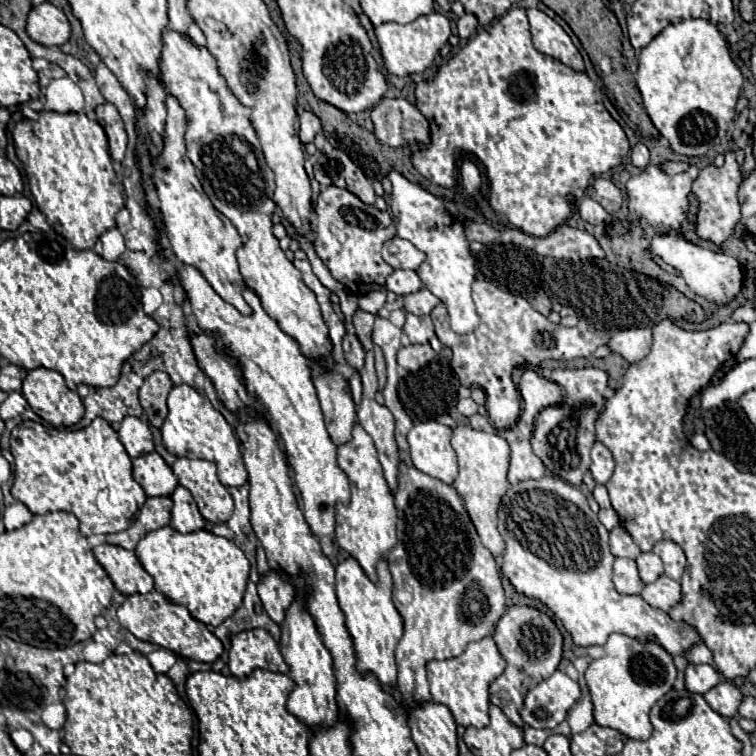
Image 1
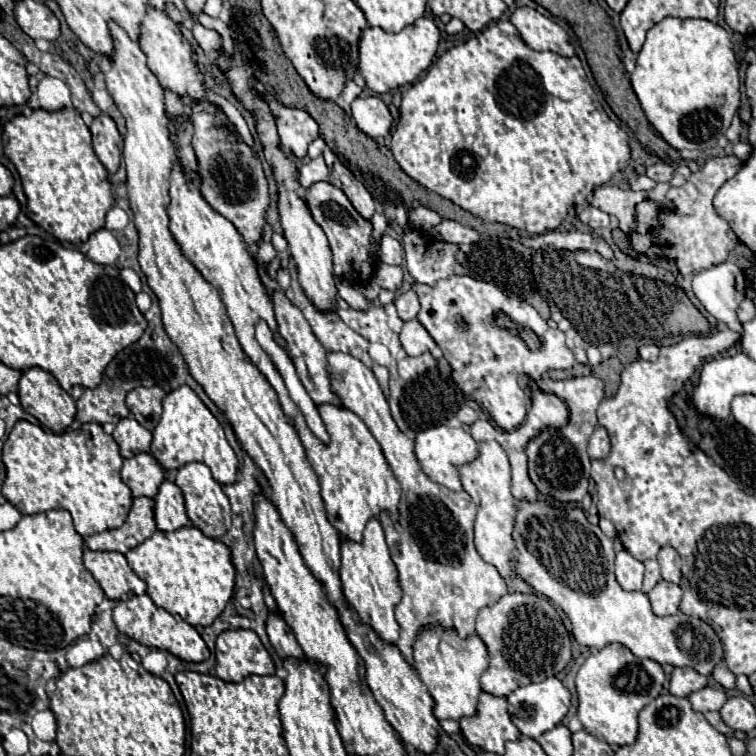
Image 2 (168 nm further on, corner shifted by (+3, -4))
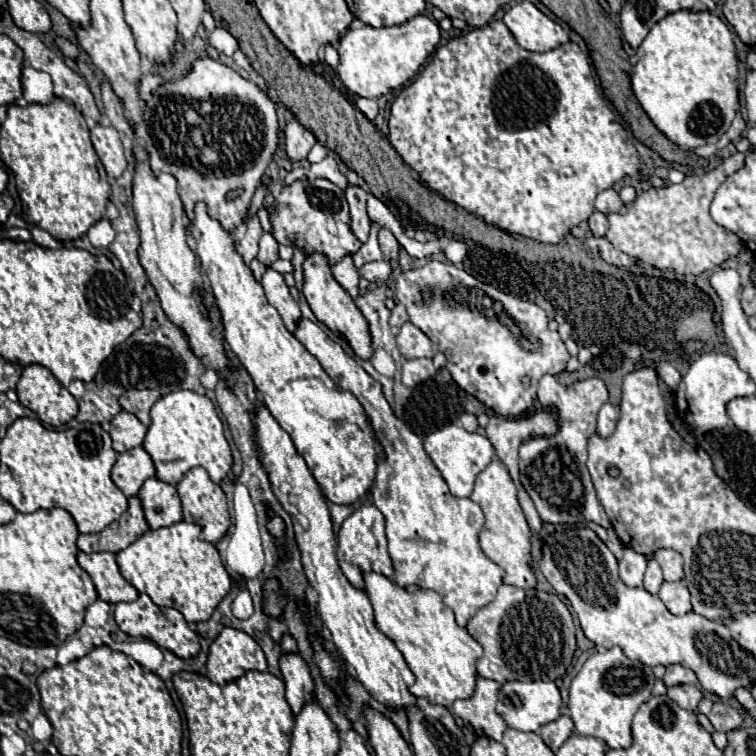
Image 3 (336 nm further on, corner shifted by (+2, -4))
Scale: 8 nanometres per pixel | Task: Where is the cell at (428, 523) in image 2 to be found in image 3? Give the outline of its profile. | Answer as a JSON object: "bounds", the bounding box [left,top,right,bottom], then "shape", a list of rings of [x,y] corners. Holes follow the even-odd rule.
{"bounds":[295,319,505,627],"shape":[[[309,319],[299,321],[295,337],[321,363],[325,373],[341,389],[353,393],[359,399],[359,403],[363,405],[363,409],[375,429],[377,441],[385,451],[385,461],[379,463],[379,467],[377,467],[377,479],[375,479],[375,487],[373,487],[371,495],[373,495],[373,505],[383,513],[383,517],[387,521],[385,533],[387,533],[387,543],[389,543],[389,557],[393,559],[393,567],[395,567],[395,583],[399,587],[415,585],[419,589],[431,589],[431,591],[439,593],[441,597],[447,597],[447,599],[443,599],[443,603],[455,613],[457,625],[465,627],[469,623],[469,619],[477,613],[477,609],[481,609],[485,603],[491,603],[495,599],[497,589],[503,585],[503,575],[505,575],[505,571],[501,571],[499,565],[489,561],[479,547],[477,535],[485,521],[481,507],[477,503],[473,503],[471,499],[453,497],[449,493],[447,483],[443,481],[441,473],[437,471],[437,467],[433,467],[429,455],[425,453],[423,441],[411,429],[407,429],[401,419],[397,419],[393,415],[393,411],[383,395],[383,387],[351,355],[347,355],[341,345],[331,341],[325,335],[325,331]]]}

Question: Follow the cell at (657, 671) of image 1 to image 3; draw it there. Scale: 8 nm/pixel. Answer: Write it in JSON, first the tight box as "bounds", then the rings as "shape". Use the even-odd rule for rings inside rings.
{"bounds":[569,647,655,749],"shape":[[[611,647],[601,653],[593,653],[569,689],[569,711],[579,735],[591,735],[603,739],[611,749],[631,745],[631,721],[639,705],[651,697],[655,683],[653,671],[641,661],[629,659],[619,647]]]}

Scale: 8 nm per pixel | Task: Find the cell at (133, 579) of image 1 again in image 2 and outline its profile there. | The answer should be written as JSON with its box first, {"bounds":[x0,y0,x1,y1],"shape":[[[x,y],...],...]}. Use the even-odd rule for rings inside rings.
{"bounds":[82,551,146,601],"shape":[[[84,551],[82,561],[106,593],[106,597],[112,601],[130,599],[146,591],[146,583],[128,567],[122,553]]]}

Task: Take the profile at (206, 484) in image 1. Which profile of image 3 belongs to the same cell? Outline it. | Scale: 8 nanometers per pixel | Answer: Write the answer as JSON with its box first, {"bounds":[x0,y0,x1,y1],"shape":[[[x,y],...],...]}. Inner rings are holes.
{"bounds":[177,467,231,543],"shape":[[[193,467],[177,485],[185,521],[201,527],[201,539],[217,543],[229,529],[231,517],[223,489],[213,483],[203,467]]]}

